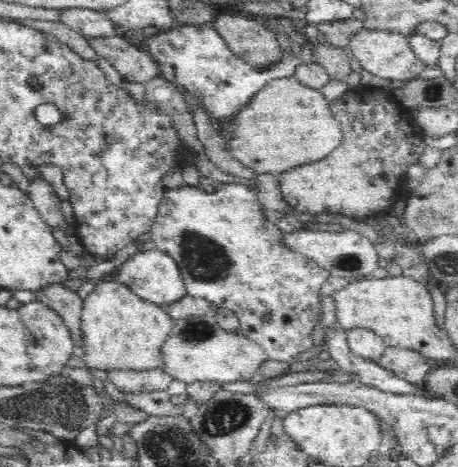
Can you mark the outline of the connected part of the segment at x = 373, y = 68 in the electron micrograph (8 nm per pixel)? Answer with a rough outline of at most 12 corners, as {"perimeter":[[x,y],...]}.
{"perimeter":[[363,27],[347,51],[363,71],[390,81],[426,68],[405,36]]}

